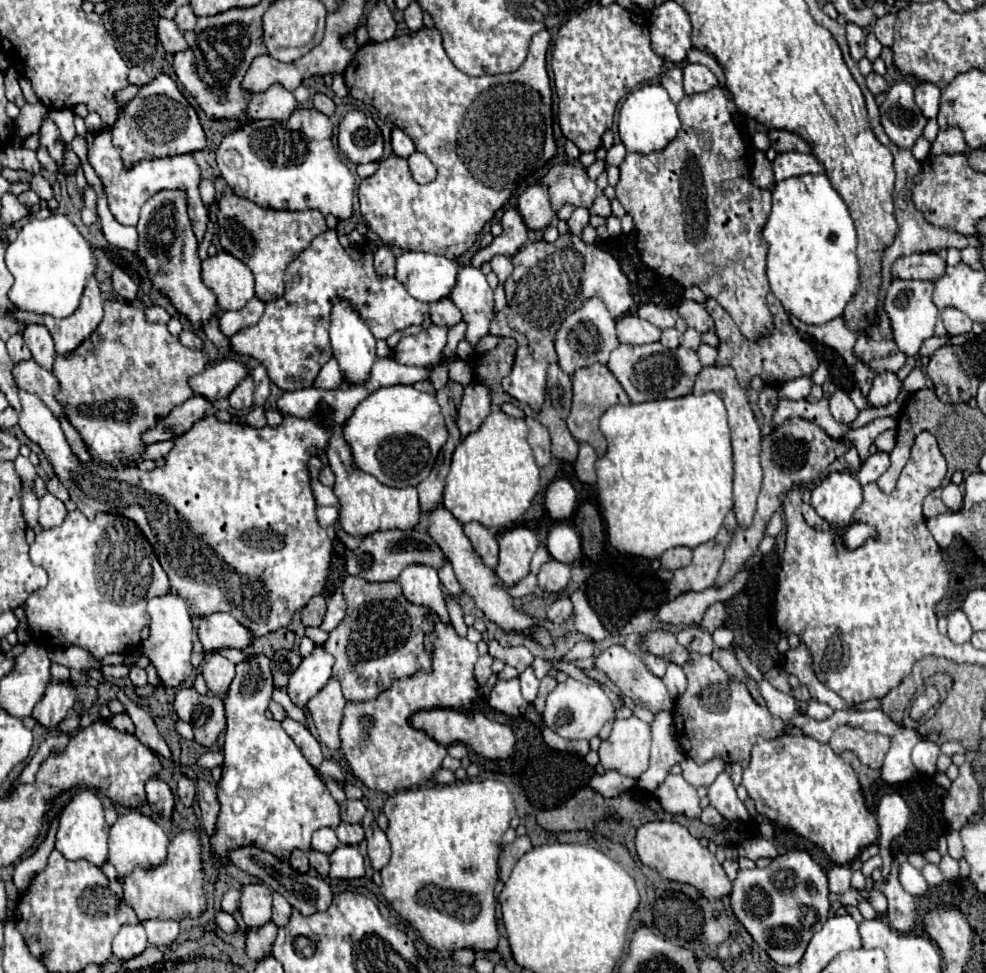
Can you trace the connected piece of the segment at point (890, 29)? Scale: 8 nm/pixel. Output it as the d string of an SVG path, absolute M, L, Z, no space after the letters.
M886 15L882 19L876 21L874 25L874 33L876 33L876 39L884 45L884 47L890 47L892 45L892 39L894 39L894 25L896 25L896 17L894 15Z

